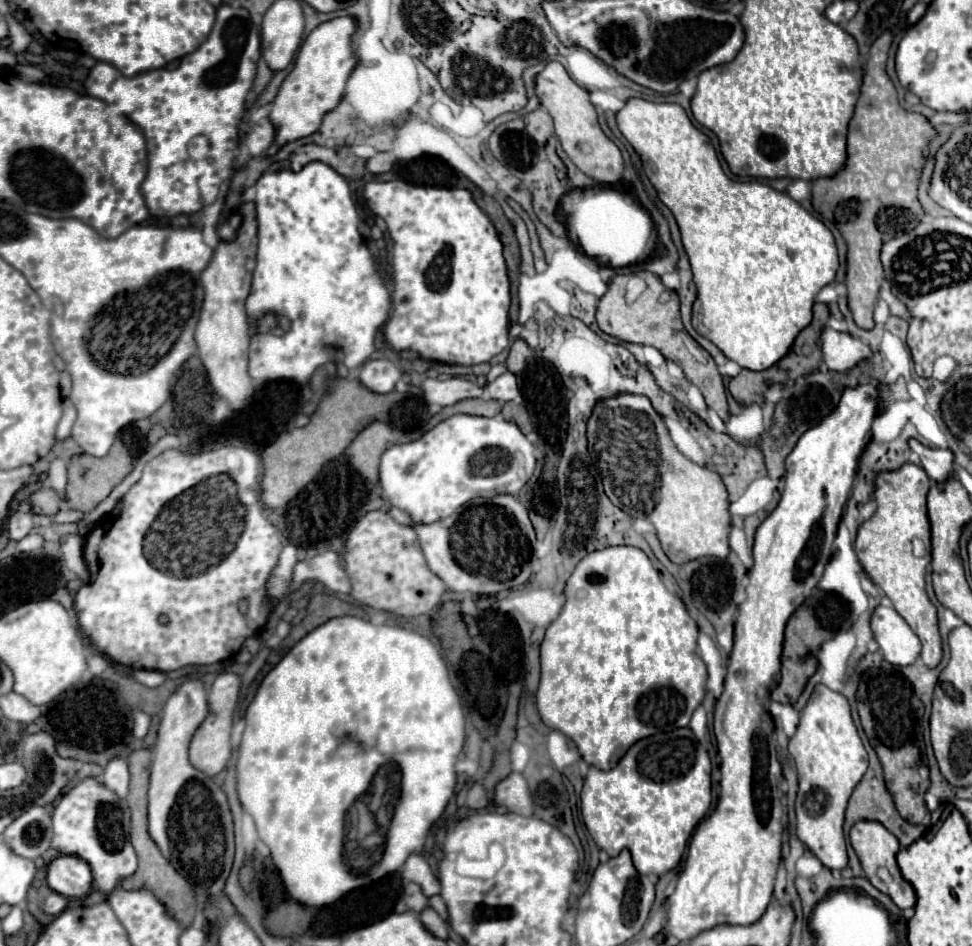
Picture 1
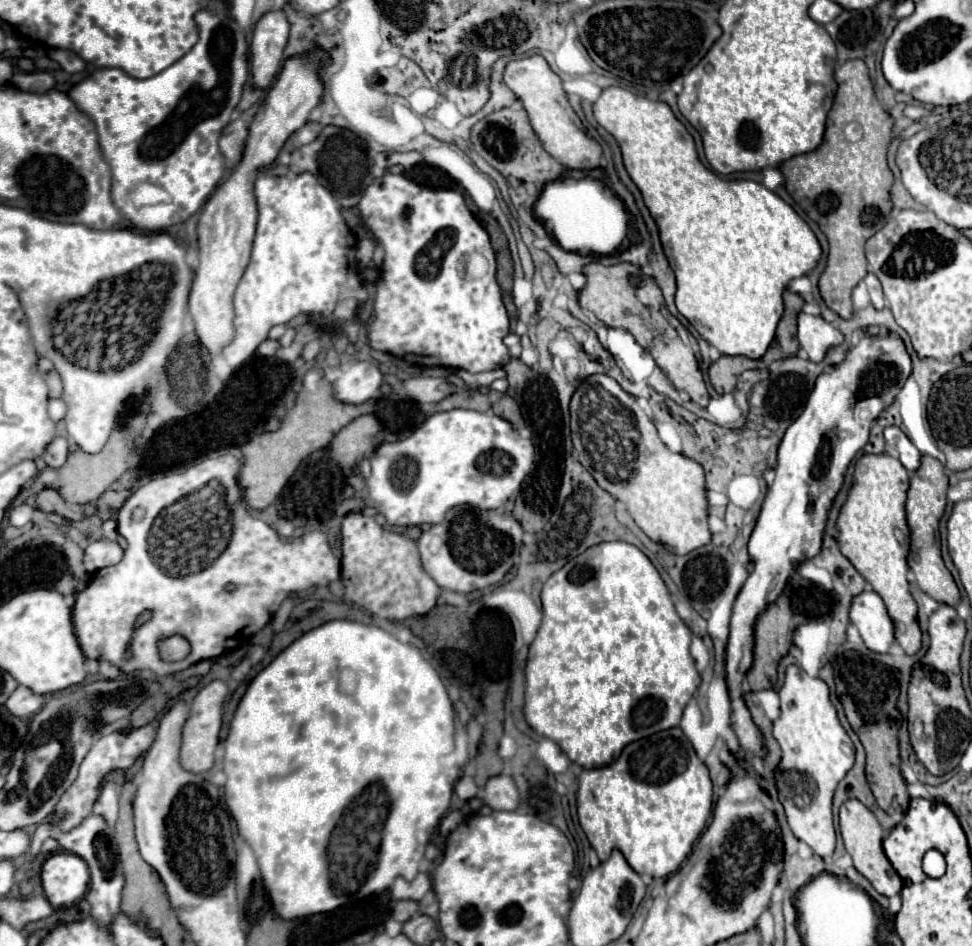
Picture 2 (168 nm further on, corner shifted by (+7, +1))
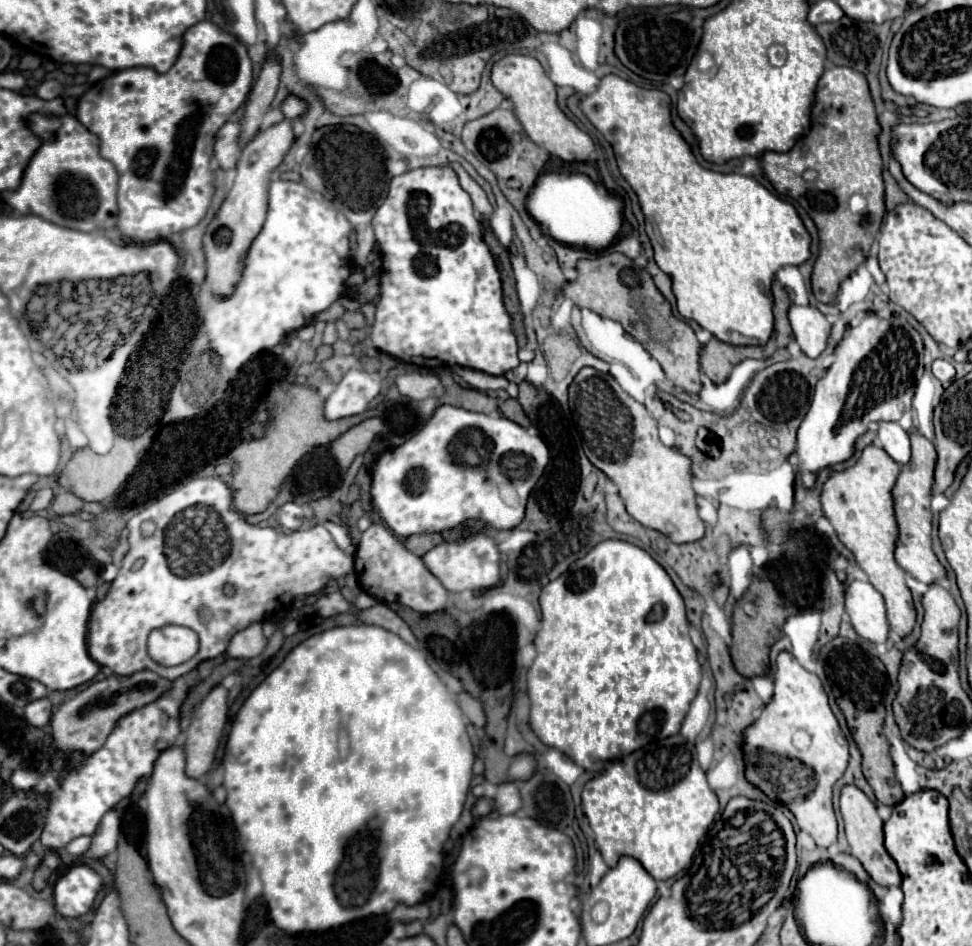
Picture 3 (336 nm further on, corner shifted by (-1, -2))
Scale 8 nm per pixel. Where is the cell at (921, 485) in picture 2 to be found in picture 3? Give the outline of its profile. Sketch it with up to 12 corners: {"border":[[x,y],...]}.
{"border":[[910,433],[894,487],[898,565],[926,585],[948,577],[932,549],[934,445]]}

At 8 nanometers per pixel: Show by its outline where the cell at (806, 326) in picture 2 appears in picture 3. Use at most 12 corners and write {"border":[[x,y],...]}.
{"border":[[790,307],[796,343],[808,357],[828,345],[832,325],[816,307]]}

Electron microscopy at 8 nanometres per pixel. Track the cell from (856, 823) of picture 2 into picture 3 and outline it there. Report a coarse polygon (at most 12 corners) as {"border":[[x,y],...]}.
{"border":[[854,785],[840,795],[852,855],[882,887],[900,887],[882,819]]}

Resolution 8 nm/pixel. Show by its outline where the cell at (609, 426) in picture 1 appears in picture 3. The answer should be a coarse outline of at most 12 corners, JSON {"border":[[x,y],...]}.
{"border":[[582,367],[584,453],[626,511],[672,543],[704,539],[690,457],[616,379]]}

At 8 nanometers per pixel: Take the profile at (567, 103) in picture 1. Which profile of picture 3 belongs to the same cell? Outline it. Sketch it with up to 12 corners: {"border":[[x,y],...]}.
{"border":[[506,55],[492,83],[538,147],[588,161],[594,143],[558,107],[538,59]]}

